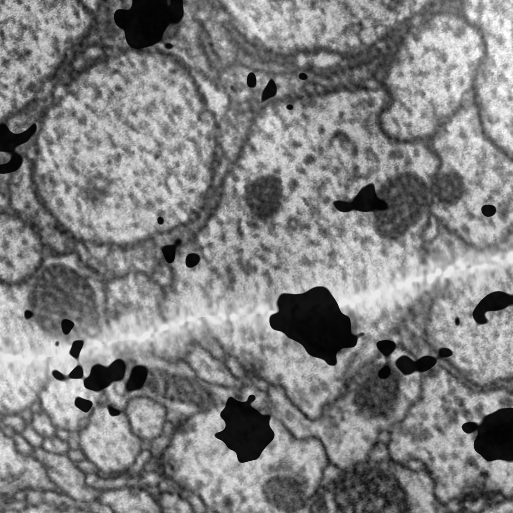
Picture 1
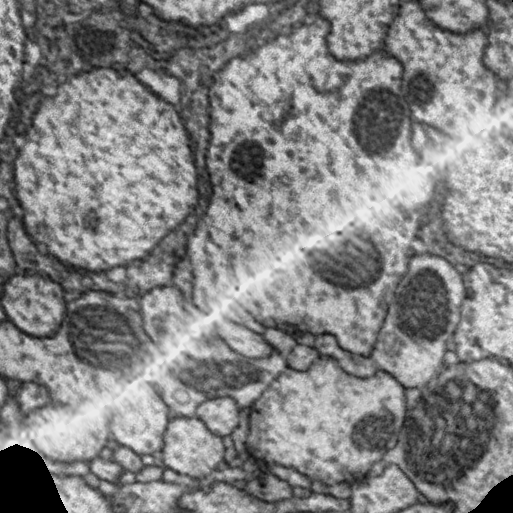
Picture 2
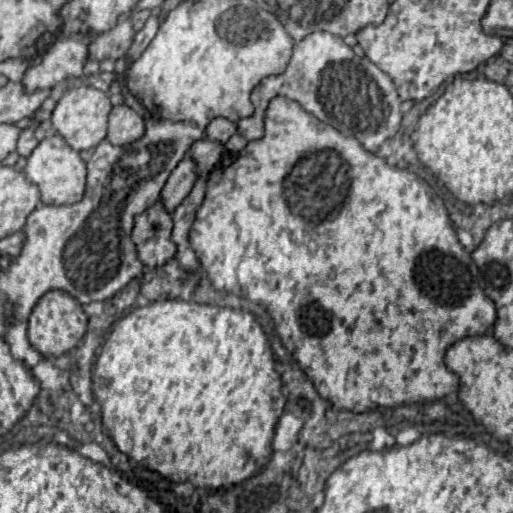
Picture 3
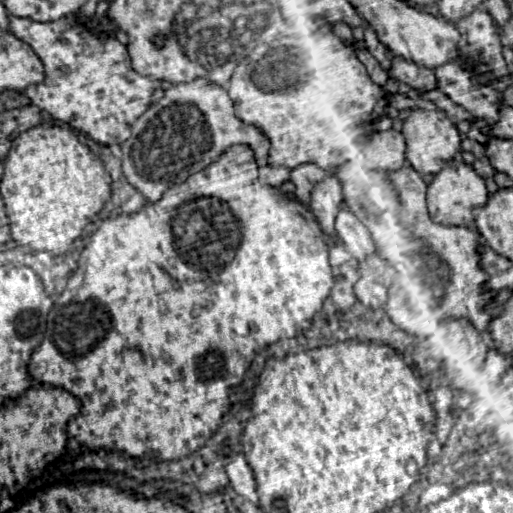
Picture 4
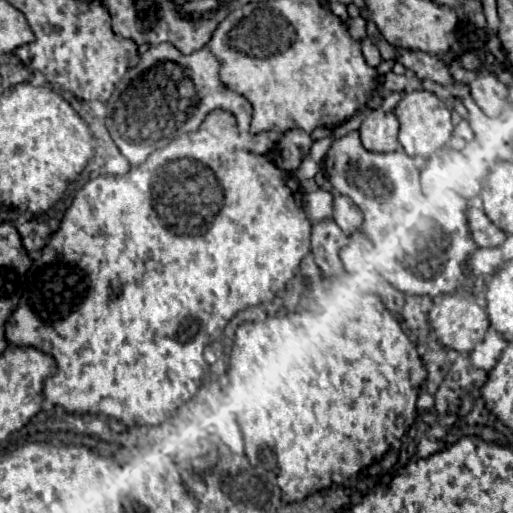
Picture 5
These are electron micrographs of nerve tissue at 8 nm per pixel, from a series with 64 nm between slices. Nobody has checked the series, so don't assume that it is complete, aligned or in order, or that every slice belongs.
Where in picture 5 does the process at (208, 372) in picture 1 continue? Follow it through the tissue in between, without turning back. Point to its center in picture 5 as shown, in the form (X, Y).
(345, 213)

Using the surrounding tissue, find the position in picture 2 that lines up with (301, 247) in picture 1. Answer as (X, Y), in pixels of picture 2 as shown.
(302, 200)

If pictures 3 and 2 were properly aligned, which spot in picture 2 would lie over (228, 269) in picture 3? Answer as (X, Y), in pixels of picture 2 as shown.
(207, 248)

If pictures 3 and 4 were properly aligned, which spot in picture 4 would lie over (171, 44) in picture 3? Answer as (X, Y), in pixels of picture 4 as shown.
(339, 69)

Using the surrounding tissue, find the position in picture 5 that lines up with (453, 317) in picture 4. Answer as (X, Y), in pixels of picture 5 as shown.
(457, 289)

